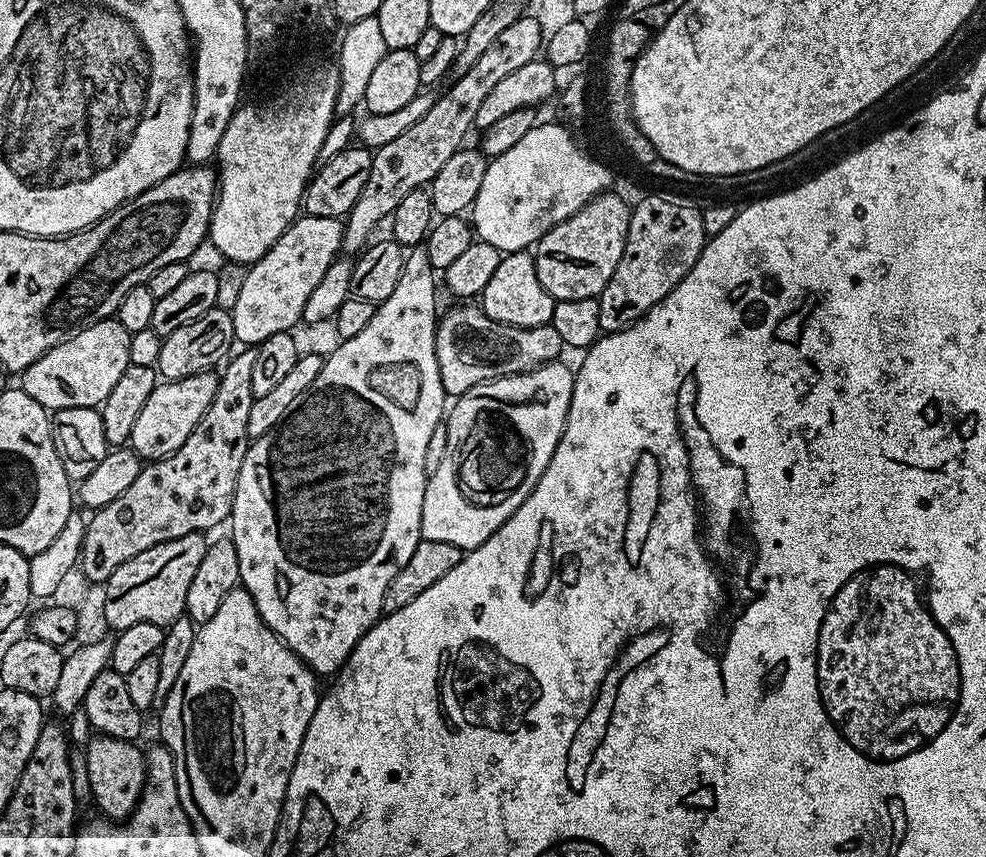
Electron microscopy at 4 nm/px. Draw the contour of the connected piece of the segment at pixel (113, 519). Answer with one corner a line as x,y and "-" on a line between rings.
248,346
240,351
244,352
223,365
214,402
210,402
190,438
173,456
145,463
126,494
91,513
78,565
87,579
103,584
122,562
130,562
142,550
182,538
182,534
207,533
208,528
216,528
231,517
238,474
250,443
248,423
254,399
250,386
254,383
256,348

